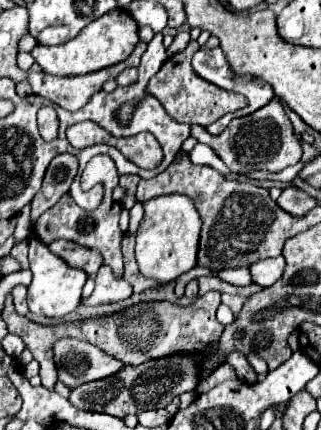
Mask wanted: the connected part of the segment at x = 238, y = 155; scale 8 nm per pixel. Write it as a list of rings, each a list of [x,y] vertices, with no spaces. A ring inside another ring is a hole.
[[[273,98],[267,106],[261,110],[245,116],[245,118],[235,118],[231,124],[219,134],[211,136],[205,132],[201,126],[193,126],[191,132],[199,142],[211,146],[215,154],[231,168],[231,172],[251,172],[251,170],[269,170],[269,172],[281,172],[287,166],[293,166],[301,160],[301,142],[297,140],[291,122],[283,110],[281,100]]]

